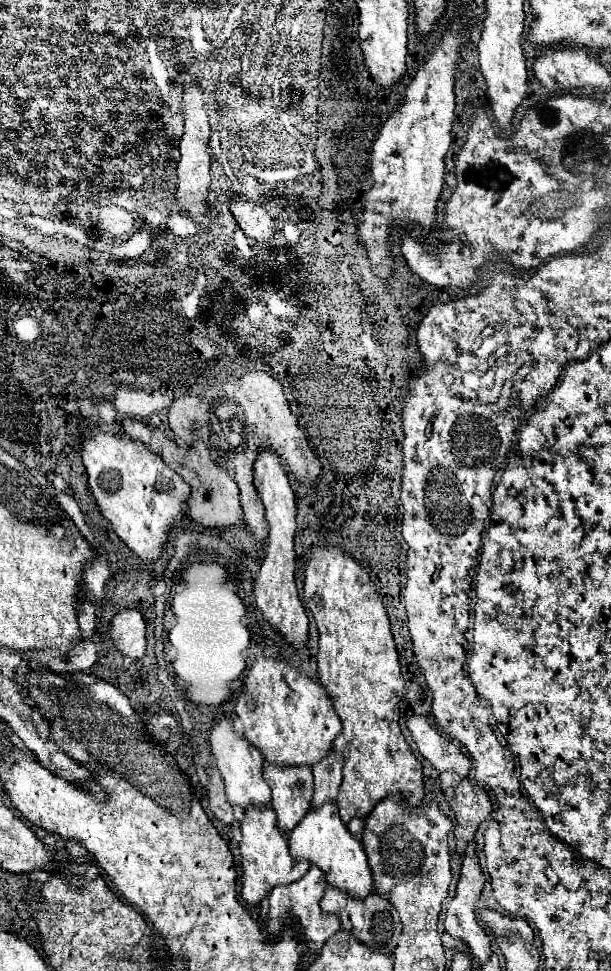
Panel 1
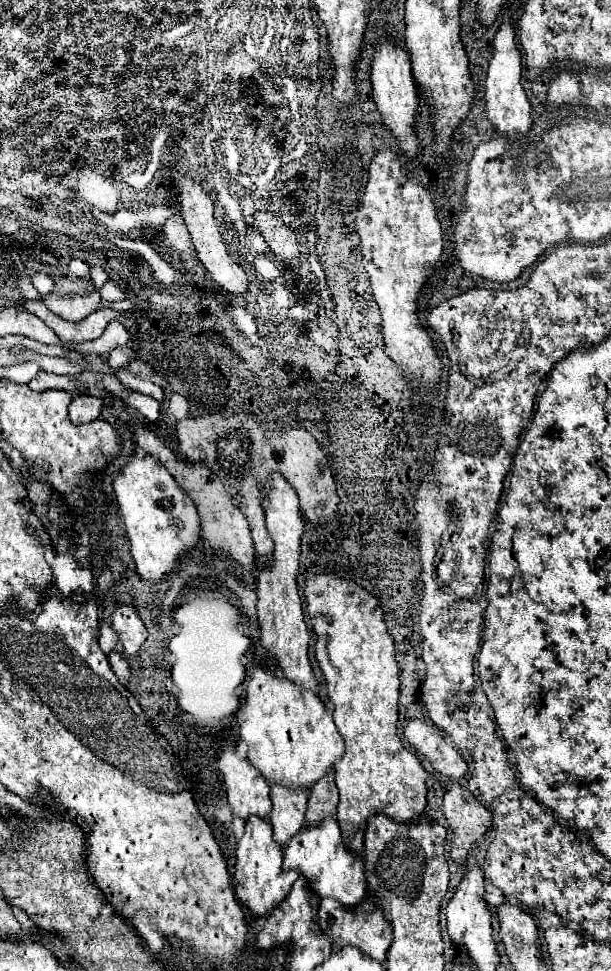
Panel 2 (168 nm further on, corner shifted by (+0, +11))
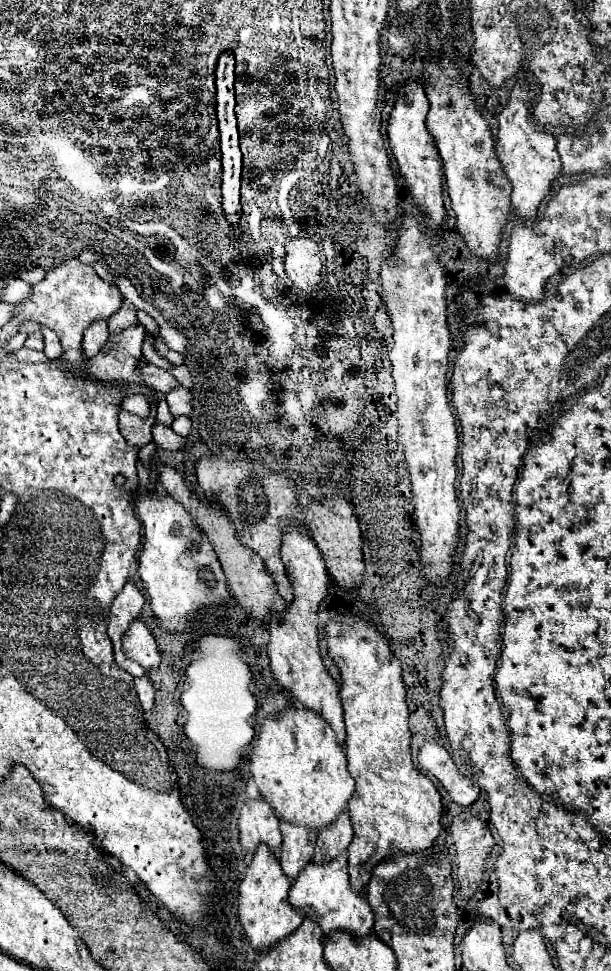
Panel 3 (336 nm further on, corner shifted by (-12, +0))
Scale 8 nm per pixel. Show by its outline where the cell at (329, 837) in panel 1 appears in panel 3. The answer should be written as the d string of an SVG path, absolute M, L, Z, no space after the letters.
M346 854L334 858L330 864L318 866L318 864L308 864L300 876L294 880L292 888L290 888L290 896L288 902L304 912L304 916L316 920L324 932L324 936L330 936L336 930L348 932L354 938L364 938L372 932L374 926L374 914L370 904L366 902L366 898L362 898L360 894L356 894L350 888L348 882L348 860Z

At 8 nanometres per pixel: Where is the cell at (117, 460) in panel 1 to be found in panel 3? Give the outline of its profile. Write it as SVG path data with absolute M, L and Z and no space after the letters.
M146 492L146 494L138 496L138 500L136 500L136 514L144 528L144 542L142 542L142 550L140 550L140 558L138 558L138 562L140 562L138 572L146 586L146 594L150 596L150 608L154 612L154 618L160 620L160 626L166 632L174 634L174 632L192 630L192 622L194 622L196 614L206 606L226 606L226 608L232 606L232 600L230 600L232 596L230 596L222 566L218 562L218 556L216 556L212 544L206 540L206 536L192 522L192 516L184 510L184 506L180 506L168 494L160 496L160 494Z

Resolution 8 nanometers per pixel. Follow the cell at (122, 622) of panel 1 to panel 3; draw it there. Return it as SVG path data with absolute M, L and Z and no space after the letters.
M134 620L128 628L128 632L122 636L122 650L128 658L136 660L146 670L160 664L160 654L158 654L154 636L140 620Z

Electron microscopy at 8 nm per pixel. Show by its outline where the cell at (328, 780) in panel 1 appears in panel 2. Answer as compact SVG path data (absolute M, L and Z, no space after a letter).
M330 769L326 777L316 781L310 789L308 811L306 811L306 825L318 825L324 817L336 815L338 805L338 789L334 785L334 771Z

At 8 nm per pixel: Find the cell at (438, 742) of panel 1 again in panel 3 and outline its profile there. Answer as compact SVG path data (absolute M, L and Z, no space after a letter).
M426 742L420 748L418 764L422 770L428 770L434 778L438 778L438 782L450 794L452 802L456 802L458 806L468 808L476 802L480 788L458 772L456 764L452 762L452 758L444 750L444 746L440 746L436 742Z

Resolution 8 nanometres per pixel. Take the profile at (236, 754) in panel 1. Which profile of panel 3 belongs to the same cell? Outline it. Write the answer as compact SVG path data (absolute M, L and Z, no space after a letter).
M262 800L246 802L240 810L240 846L246 852L254 852L258 844L266 844L272 854L280 852L282 836L278 830L278 818L274 810Z

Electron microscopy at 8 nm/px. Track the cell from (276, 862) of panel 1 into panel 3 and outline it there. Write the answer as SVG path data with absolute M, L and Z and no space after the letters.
M260 844L246 870L244 880L238 886L238 916L244 934L256 952L266 952L268 948L272 948L272 944L278 944L282 938L290 936L302 924L304 914L290 906L288 890L290 880L284 876L280 862L264 844Z

